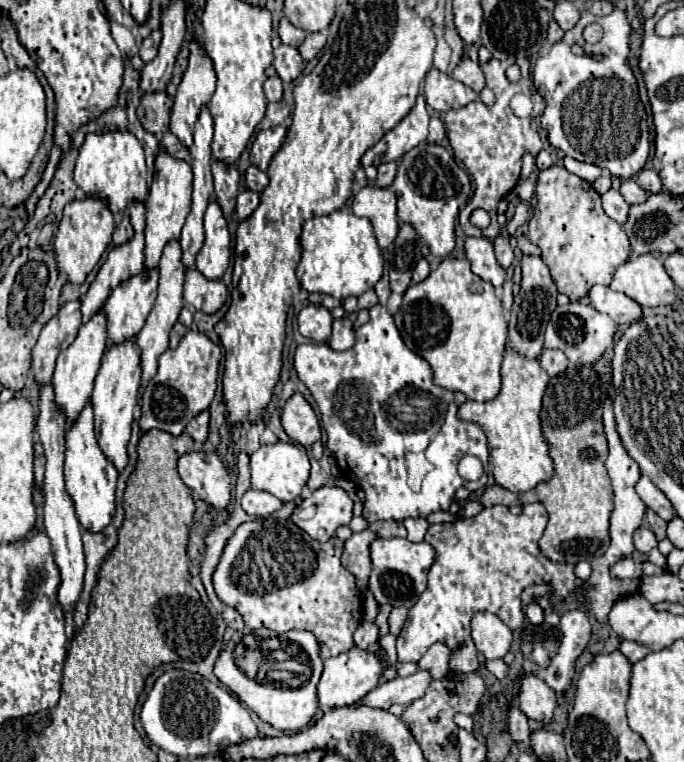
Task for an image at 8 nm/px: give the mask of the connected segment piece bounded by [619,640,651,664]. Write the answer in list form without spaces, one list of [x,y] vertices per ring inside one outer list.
[[[623,640],[621,644],[619,644],[619,650],[629,658],[629,662],[631,664],[635,664],[637,660],[641,660],[641,658],[645,658],[651,650],[645,646],[645,644],[639,644],[639,642],[629,642],[629,640]]]

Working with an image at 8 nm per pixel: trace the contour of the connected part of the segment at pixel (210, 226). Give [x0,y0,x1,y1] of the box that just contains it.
[195,198,231,278]

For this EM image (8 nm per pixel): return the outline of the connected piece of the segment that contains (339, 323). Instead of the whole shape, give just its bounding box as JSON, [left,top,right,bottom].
[329,316,355,350]

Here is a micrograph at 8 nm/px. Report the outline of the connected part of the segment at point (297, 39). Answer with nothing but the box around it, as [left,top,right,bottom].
[279,18,307,48]

